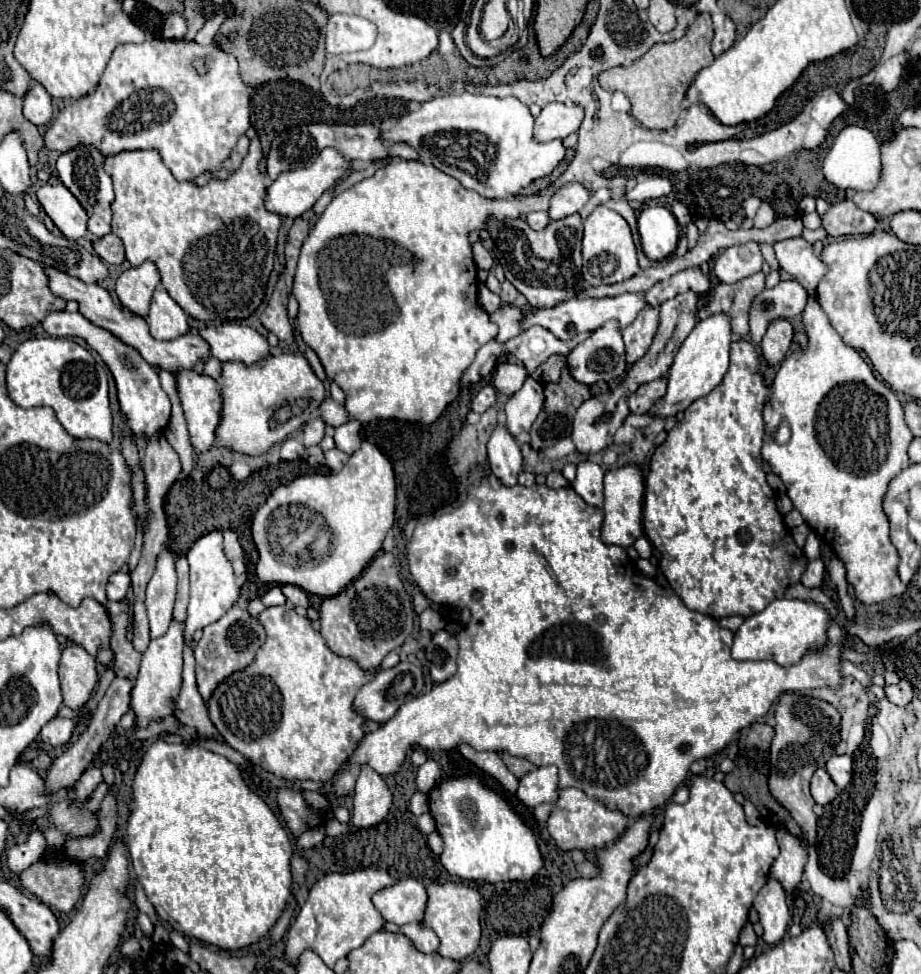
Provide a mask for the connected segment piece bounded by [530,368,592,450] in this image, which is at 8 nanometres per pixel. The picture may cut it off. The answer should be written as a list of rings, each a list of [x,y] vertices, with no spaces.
[[[562,368],[562,374],[560,374],[560,380],[558,380],[558,382],[544,384],[544,396],[546,396],[546,398],[544,398],[544,408],[542,408],[542,412],[538,414],[538,418],[536,418],[536,422],[534,422],[534,426],[532,426],[532,430],[530,430],[530,436],[532,436],[530,446],[532,446],[534,450],[550,448],[550,446],[554,446],[560,438],[570,436],[570,432],[572,432],[572,418],[574,418],[578,406],[580,406],[582,402],[586,402],[588,398],[592,398],[592,392],[590,392],[590,388],[588,388],[586,384],[576,382],[576,380],[570,376],[568,368]]]

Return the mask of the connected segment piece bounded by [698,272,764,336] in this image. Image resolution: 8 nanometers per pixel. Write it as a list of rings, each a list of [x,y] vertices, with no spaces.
[[[758,272],[750,278],[744,278],[736,284],[718,284],[702,310],[698,310],[698,320],[726,312],[732,318],[732,332],[736,336],[748,334],[748,310],[752,306],[752,300],[756,294],[764,290],[764,274]]]

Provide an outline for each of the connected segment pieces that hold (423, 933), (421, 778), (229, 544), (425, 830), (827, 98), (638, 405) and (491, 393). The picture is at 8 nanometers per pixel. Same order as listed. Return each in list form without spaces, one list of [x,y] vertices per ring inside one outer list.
[[[422,922],[406,924],[406,926],[402,926],[402,932],[414,942],[414,946],[420,952],[424,952],[424,954],[436,952],[436,934],[428,926],[422,926]]]
[[[426,760],[420,768],[418,768],[418,774],[416,774],[416,788],[418,792],[424,792],[428,794],[436,782],[442,778],[442,770],[440,766],[434,762],[434,760]]]
[[[224,530],[224,554],[230,560],[230,564],[234,568],[234,574],[236,576],[242,576],[246,572],[244,552],[240,548],[240,542],[238,542],[236,532],[232,532],[232,530]]]
[[[426,812],[418,818],[418,829],[424,835],[429,835],[436,830],[436,823],[430,812]]]
[[[826,88],[826,90],[820,94],[820,98],[816,100],[814,108],[812,108],[812,118],[814,118],[820,126],[828,128],[828,126],[832,124],[832,120],[838,118],[844,110],[846,110],[844,100],[842,100],[832,88]]]
[[[658,378],[654,382],[642,384],[636,390],[636,394],[628,400],[630,412],[632,414],[644,414],[644,412],[648,412],[654,406],[654,402],[658,402],[658,398],[662,398],[662,394],[666,394],[666,378]]]
[[[484,386],[472,400],[472,410],[482,414],[496,402],[496,390],[492,386]]]

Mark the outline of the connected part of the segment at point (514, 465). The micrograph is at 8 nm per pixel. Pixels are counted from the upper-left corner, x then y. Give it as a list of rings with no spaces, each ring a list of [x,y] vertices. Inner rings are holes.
[[[498,422],[492,430],[488,442],[488,464],[492,474],[496,474],[502,480],[502,484],[506,486],[516,484],[516,478],[522,470],[522,454],[516,440],[502,422]]]

